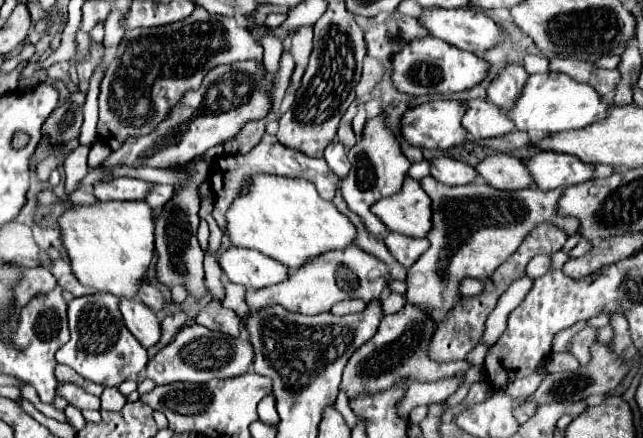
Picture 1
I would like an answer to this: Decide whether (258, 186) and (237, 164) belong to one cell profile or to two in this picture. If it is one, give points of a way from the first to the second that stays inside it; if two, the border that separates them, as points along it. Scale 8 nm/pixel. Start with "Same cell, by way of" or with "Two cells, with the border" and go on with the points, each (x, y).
Two cells, with the border (227, 211), (231, 208), (233, 201), (242, 193), (242, 190), (248, 186), (250, 178), (256, 174), (271, 174), (297, 179)

